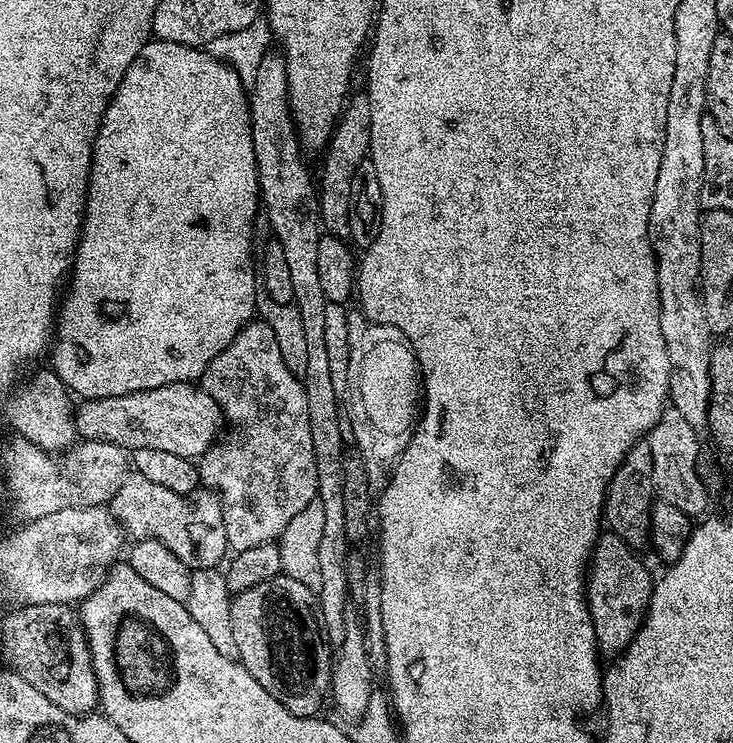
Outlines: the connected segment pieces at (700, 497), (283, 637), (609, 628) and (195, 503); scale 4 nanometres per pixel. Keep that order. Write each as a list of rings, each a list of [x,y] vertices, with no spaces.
[[[669,407],[660,415],[646,437],[646,443],[650,446],[655,495],[670,502],[670,506],[678,506],[678,510],[682,510],[682,514],[689,518],[703,517],[709,511],[708,488],[700,477],[700,442],[696,436],[697,429],[692,428],[690,422],[686,422],[686,418],[682,418],[676,408]]]
[[[283,574],[275,576],[233,595],[230,622],[234,625],[234,642],[238,642],[238,659],[254,678],[258,678],[258,686],[274,694],[290,714],[316,716],[324,700],[326,704],[329,699],[332,683],[332,656],[318,619],[317,593],[294,578]]]
[[[605,531],[596,539],[592,547],[592,555],[588,561],[586,573],[586,595],[588,598],[588,614],[592,619],[596,642],[601,653],[609,652],[609,657],[615,658],[631,644],[644,621],[644,615],[648,612],[648,603],[652,597],[654,576],[648,573],[648,568],[639,560],[637,553],[629,547],[616,533]]]
[[[132,474],[122,490],[114,494],[110,501],[110,511],[133,541],[162,542],[162,546],[178,554],[178,558],[182,558],[182,562],[186,562],[186,566],[193,570],[217,567],[221,563],[219,560],[223,561],[229,555],[220,498],[211,490],[174,494],[174,490],[166,490],[166,486],[150,482],[150,478]]]

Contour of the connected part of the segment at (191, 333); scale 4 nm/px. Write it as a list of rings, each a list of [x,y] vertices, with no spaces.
[[[153,38],[130,70],[126,70],[108,104],[96,135],[96,147],[92,149],[84,226],[80,229],[80,242],[76,245],[76,255],[70,264],[70,283],[66,288],[68,297],[65,300],[63,297],[59,305],[54,339],[50,344],[50,368],[70,393],[80,395],[81,401],[102,400],[111,396],[149,392],[167,384],[199,381],[212,359],[222,354],[222,350],[230,346],[245,324],[257,315],[258,264],[252,261],[252,223],[256,220],[256,211],[261,211],[262,201],[254,158],[249,99],[246,86],[234,69],[211,56],[203,47],[191,48],[178,42]]]

